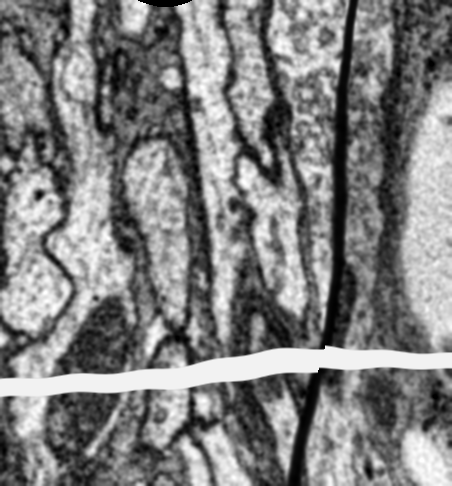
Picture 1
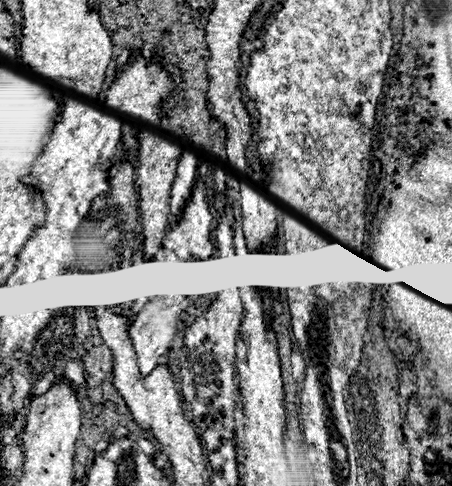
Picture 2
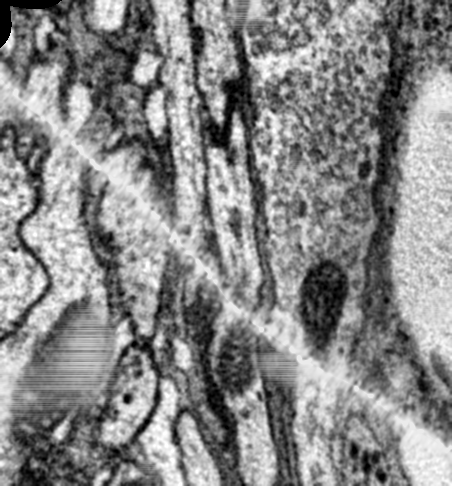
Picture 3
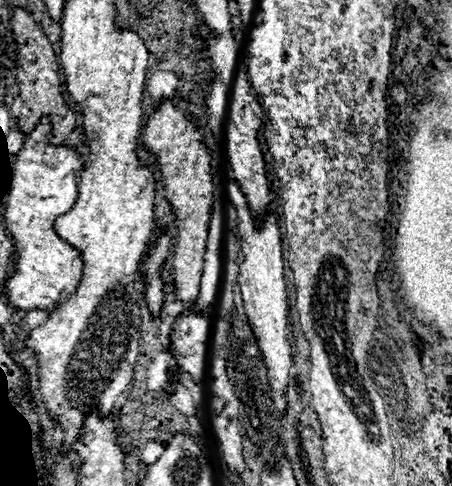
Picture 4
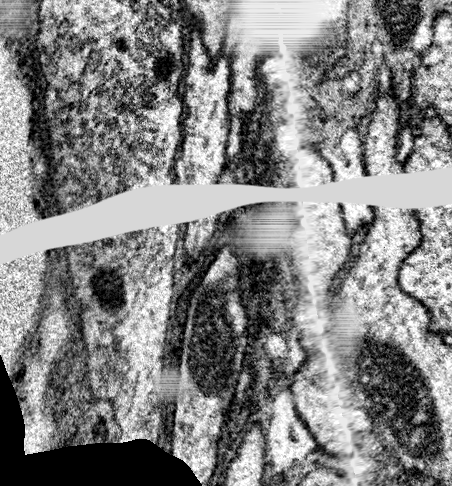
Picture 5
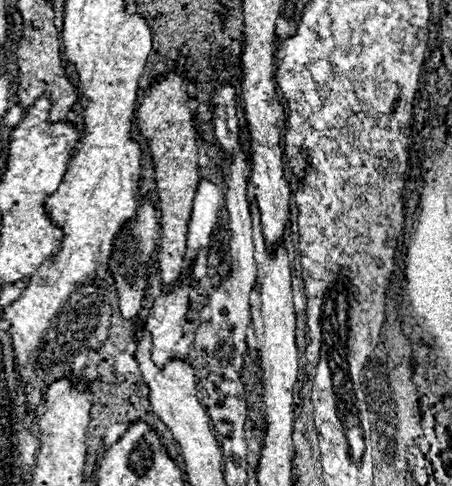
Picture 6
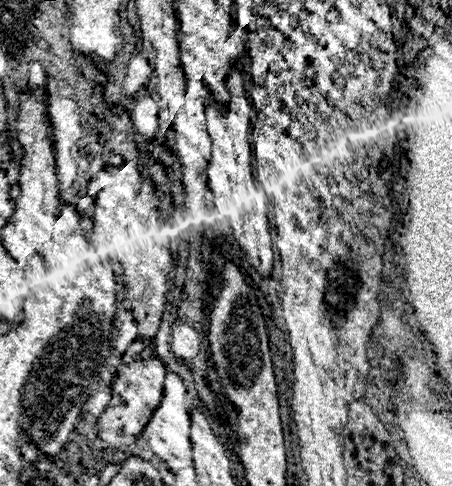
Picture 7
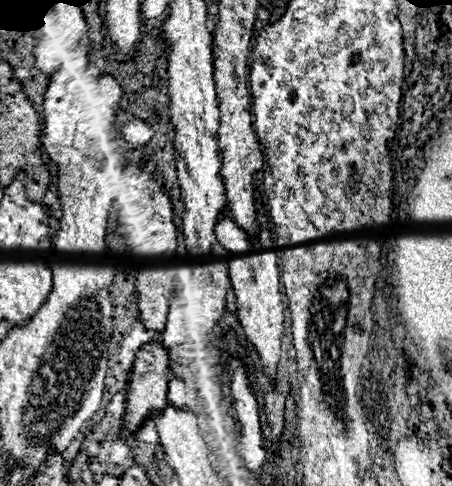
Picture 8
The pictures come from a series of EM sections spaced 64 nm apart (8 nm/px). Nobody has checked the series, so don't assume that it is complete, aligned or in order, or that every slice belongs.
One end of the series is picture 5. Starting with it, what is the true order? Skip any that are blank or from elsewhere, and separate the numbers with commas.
5, 7, 3, 1, 8, 4, 6, 2

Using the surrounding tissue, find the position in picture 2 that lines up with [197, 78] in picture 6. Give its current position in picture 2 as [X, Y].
[155, 90]

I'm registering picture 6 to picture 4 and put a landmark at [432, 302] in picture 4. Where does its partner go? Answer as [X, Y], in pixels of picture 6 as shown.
[434, 323]

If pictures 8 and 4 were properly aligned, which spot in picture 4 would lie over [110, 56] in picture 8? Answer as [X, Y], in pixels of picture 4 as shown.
[129, 21]

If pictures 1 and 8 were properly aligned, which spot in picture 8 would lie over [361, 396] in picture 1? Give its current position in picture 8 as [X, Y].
[358, 399]

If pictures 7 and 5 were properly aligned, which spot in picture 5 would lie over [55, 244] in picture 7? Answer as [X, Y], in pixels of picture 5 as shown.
[385, 251]

